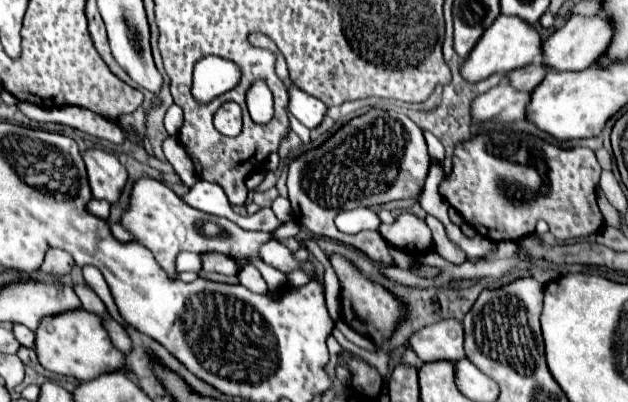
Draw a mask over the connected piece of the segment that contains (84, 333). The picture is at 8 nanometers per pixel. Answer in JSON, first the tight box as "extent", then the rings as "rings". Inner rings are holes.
{"extent":[35,308,125,382],"rings":[[[85,308],[43,318],[35,332],[35,352],[45,370],[61,376],[73,376],[79,382],[89,382],[101,374],[115,372],[125,366],[125,356],[113,346],[101,316],[87,312]]]}

